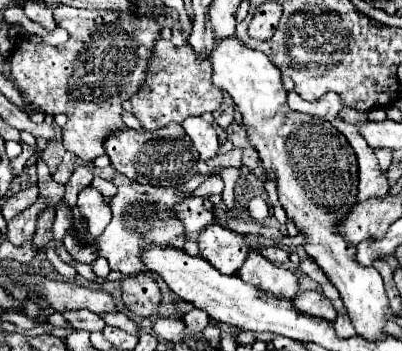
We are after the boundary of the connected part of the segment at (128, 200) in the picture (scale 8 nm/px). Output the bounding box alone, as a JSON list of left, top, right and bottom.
[76,171,194,275]

